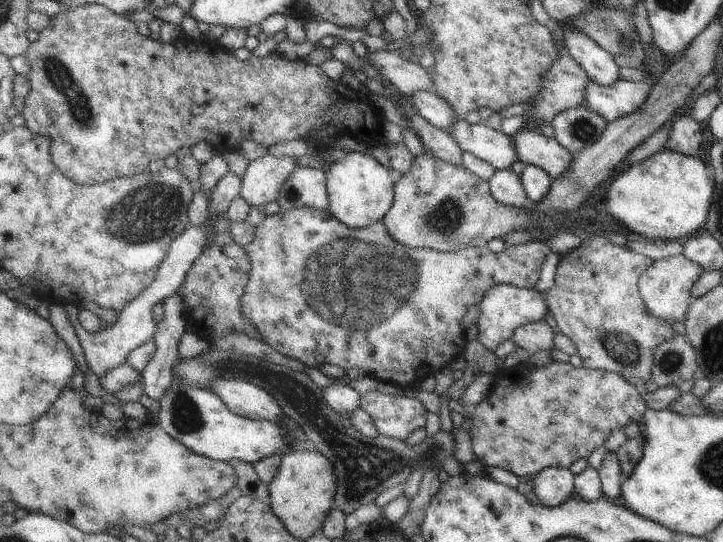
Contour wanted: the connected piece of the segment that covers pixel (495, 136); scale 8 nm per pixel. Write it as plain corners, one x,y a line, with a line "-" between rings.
458,116
449,133
463,152
472,152
497,170
510,169
512,164
519,160
512,137
502,131
493,130
484,121
471,125

